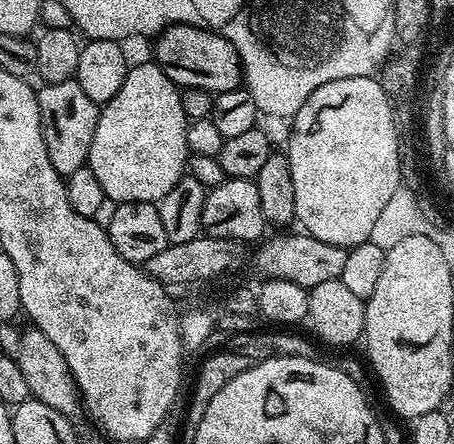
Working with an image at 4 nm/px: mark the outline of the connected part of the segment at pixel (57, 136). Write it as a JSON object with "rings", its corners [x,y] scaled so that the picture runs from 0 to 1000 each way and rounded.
{"rings":[[[163,176],[141,185],[108,185],[84,196],[77,223],[90,252],[90,306],[99,306],[99,342],[108,342],[108,369],[141,396],[170,387],[192,372],[196,333],[205,324],[205,297],[214,297],[220,232],[196,225]]]}

